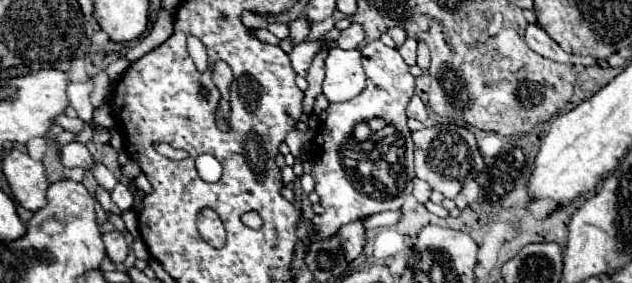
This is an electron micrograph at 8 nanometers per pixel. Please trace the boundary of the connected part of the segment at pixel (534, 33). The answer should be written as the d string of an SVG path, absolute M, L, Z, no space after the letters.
M529 24L525 30L525 42L529 44L529 48L549 60L555 62L563 62L563 64L585 64L585 66L593 66L597 64L597 60L593 56L575 56L575 54L567 54L565 50L561 50L561 46L551 40L547 36L545 30L541 30L537 24Z

